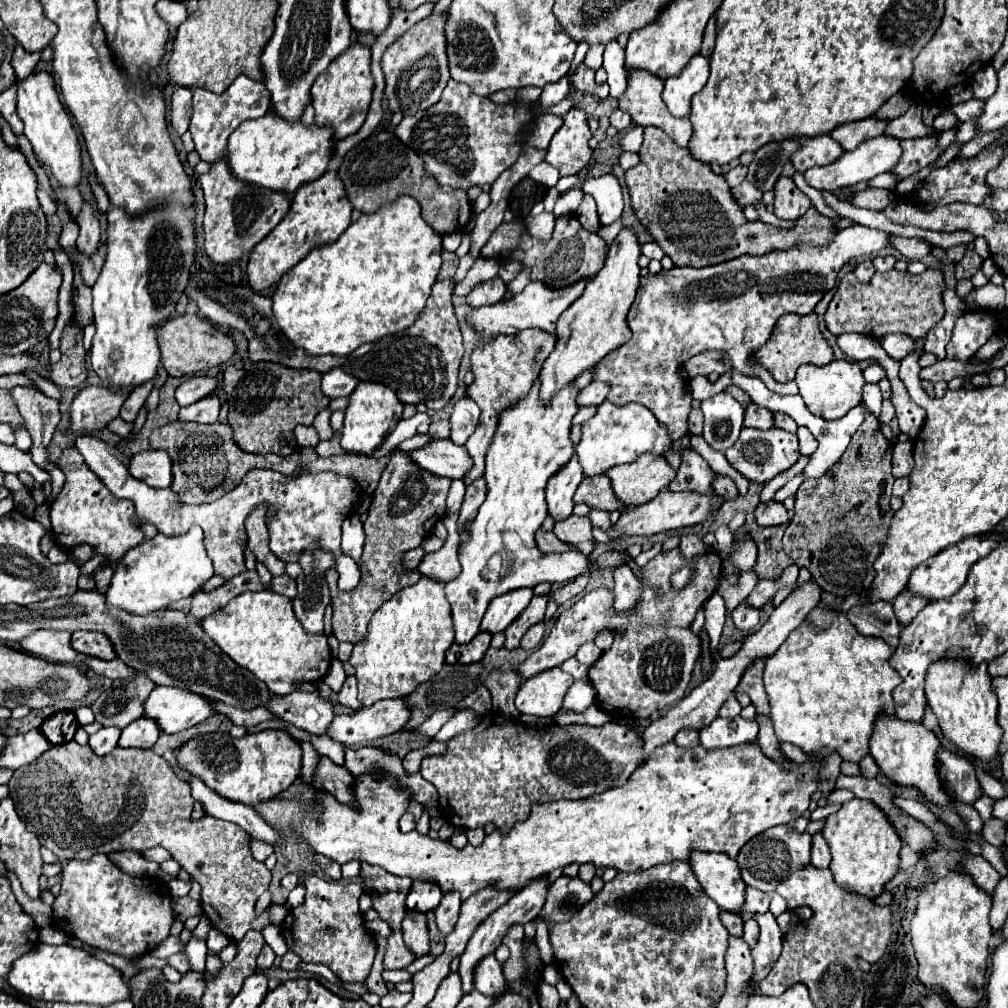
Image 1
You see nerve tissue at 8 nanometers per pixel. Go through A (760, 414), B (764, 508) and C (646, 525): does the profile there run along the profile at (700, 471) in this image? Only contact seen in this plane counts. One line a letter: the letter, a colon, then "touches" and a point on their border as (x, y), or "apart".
A: apart
B: apart
C: touches (689, 491)

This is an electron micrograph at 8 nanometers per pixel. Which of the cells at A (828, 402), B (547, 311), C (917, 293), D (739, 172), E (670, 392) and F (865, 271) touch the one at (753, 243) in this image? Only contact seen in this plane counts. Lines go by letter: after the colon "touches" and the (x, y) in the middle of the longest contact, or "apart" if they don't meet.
A: apart
B: apart
C: apart
D: touches (726, 182)
E: touches (758, 255)
F: apart

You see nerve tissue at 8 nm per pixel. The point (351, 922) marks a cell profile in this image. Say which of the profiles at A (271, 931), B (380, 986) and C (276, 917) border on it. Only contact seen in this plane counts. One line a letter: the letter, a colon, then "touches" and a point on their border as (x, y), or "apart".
A: touches (283, 938)
B: touches (374, 958)
C: touches (284, 916)

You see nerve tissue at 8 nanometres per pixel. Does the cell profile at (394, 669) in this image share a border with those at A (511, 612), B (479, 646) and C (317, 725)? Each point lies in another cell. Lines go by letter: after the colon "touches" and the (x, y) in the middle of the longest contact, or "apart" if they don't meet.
A: apart
B: touches (447, 650)
C: apart

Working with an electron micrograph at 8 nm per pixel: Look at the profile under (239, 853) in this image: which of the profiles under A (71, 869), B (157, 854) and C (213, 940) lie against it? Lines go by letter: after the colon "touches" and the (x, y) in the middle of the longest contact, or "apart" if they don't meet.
A: touches (87, 858)
B: touches (161, 847)
C: touches (221, 931)

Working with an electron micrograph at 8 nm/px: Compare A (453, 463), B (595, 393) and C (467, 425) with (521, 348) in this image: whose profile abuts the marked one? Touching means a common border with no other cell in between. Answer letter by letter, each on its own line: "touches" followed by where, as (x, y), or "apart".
A: touches (471, 459)
B: apart
C: touches (478, 417)

